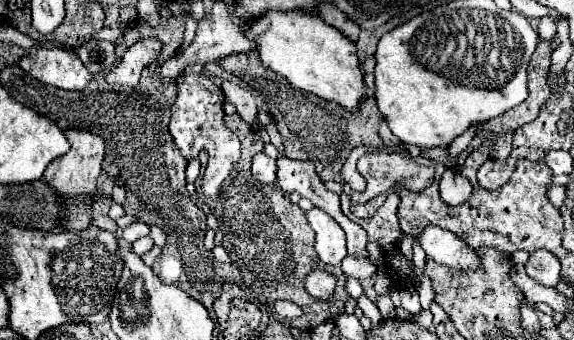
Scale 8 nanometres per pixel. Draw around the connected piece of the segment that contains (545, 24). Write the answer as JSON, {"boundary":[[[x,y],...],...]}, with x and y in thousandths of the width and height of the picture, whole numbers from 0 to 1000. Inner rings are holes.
{"boundary":[[[944,50],[941,56],[941,79],[937,79],[937,97],[944,115],[962,115],[969,103],[969,56],[965,50]]]}

